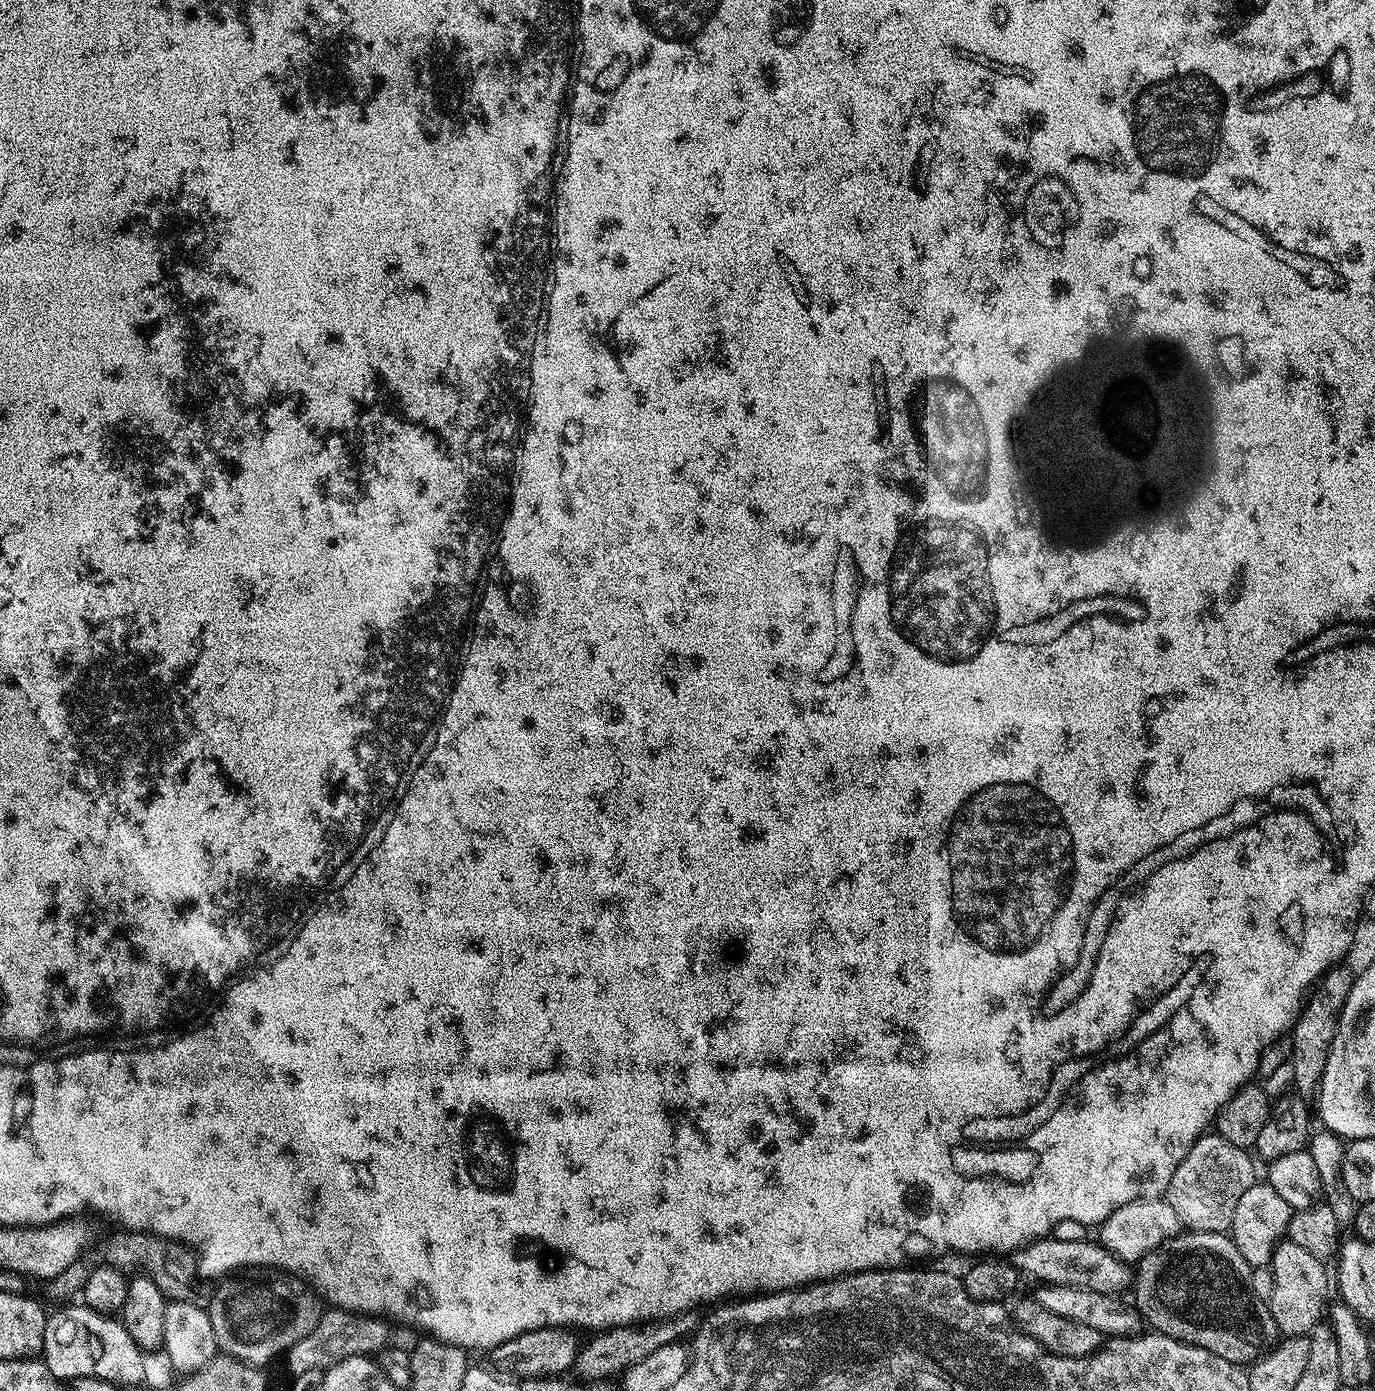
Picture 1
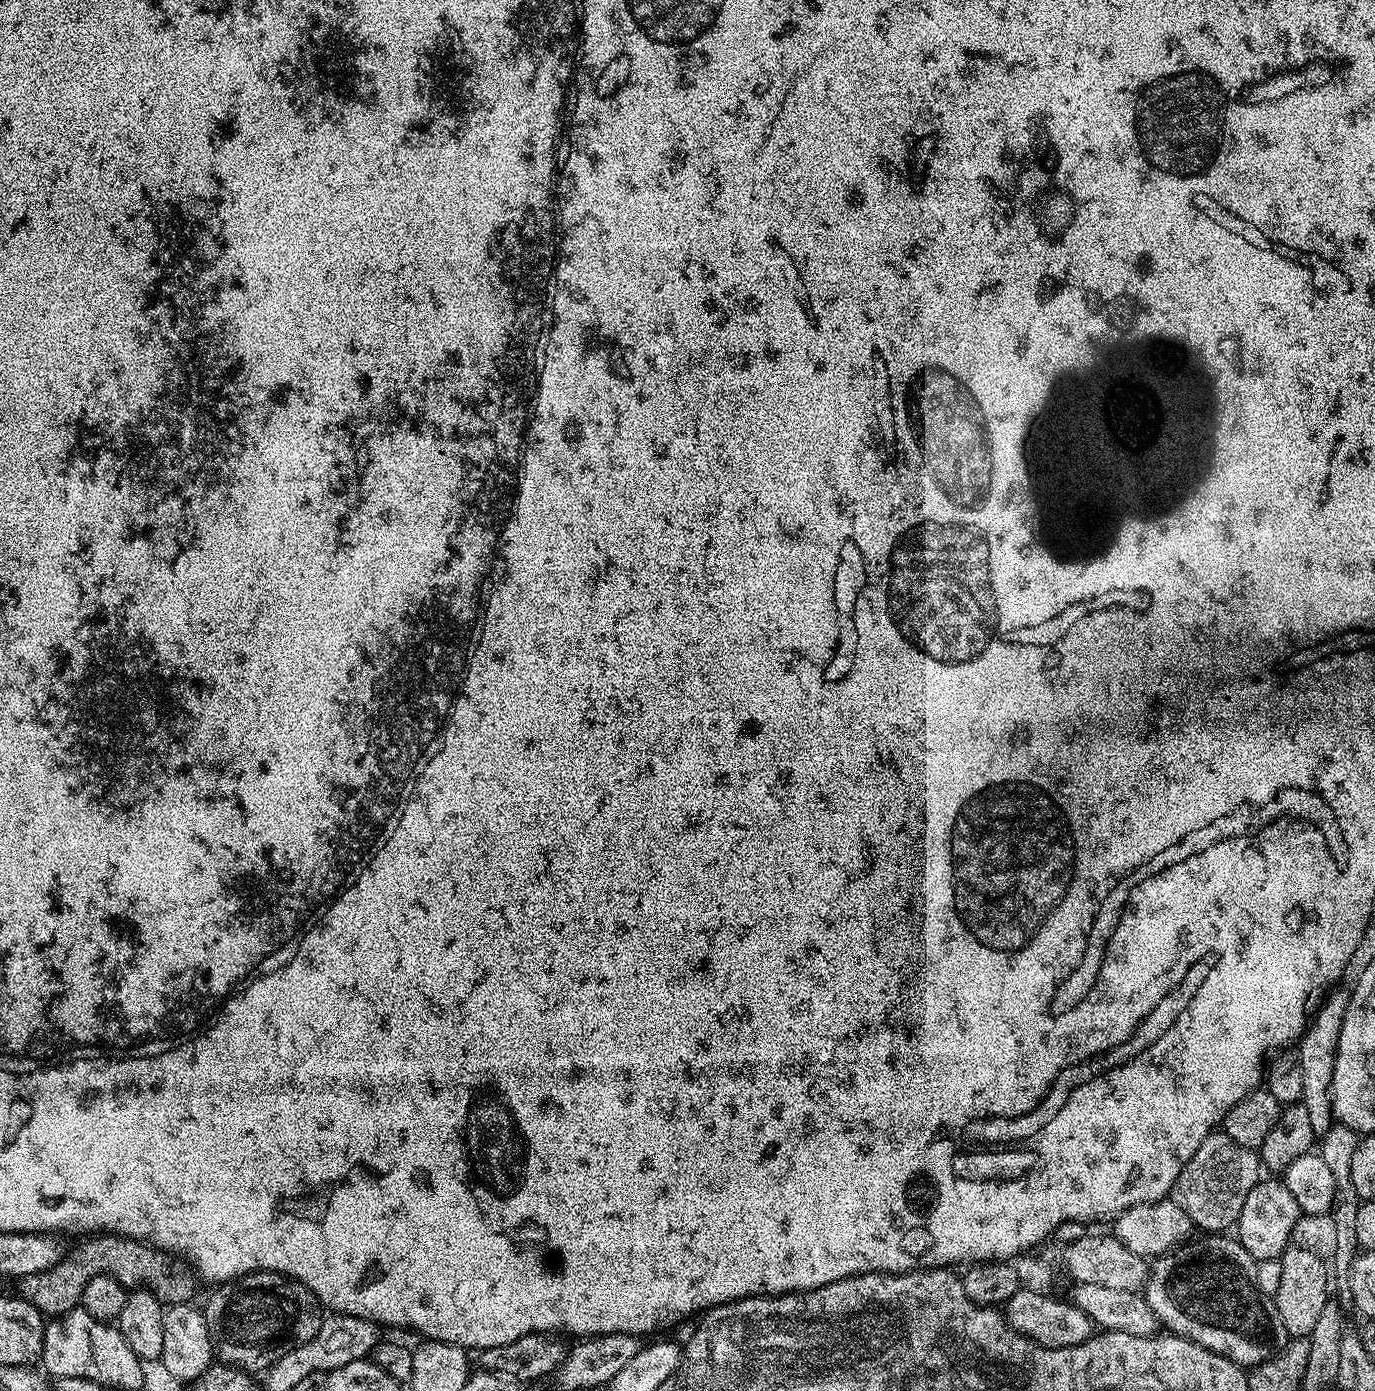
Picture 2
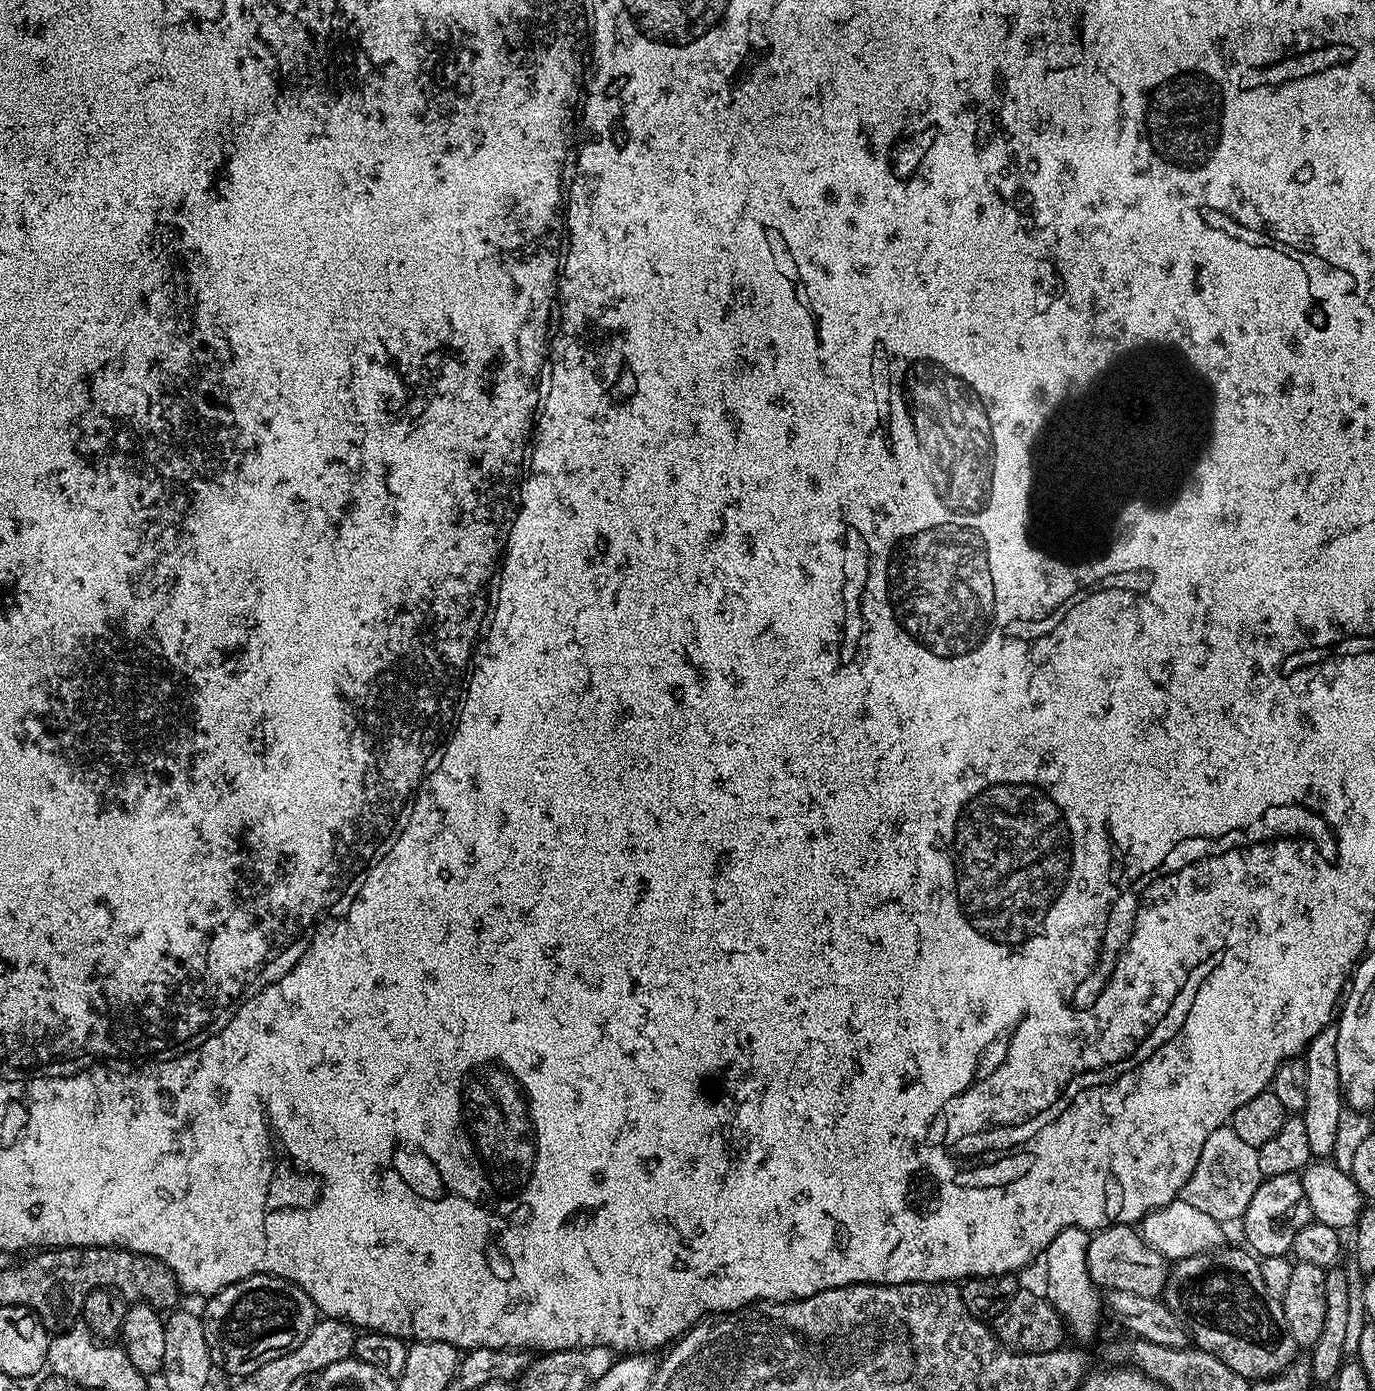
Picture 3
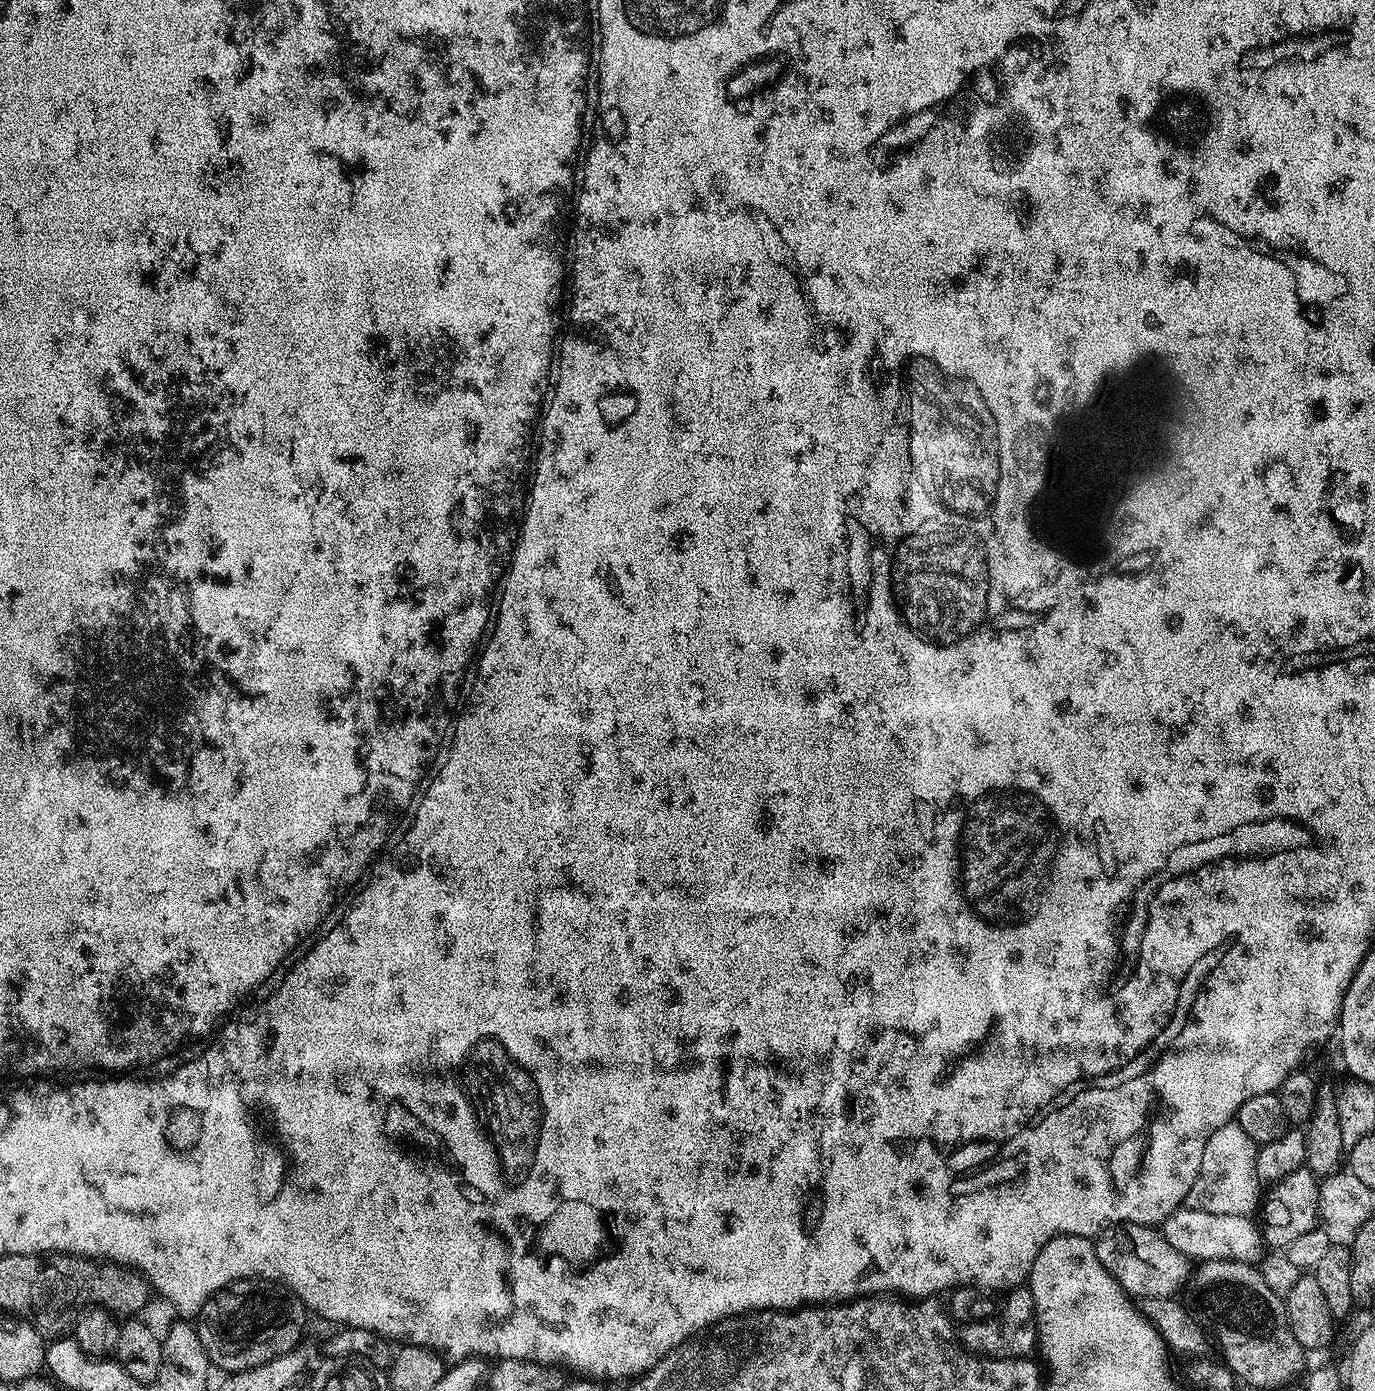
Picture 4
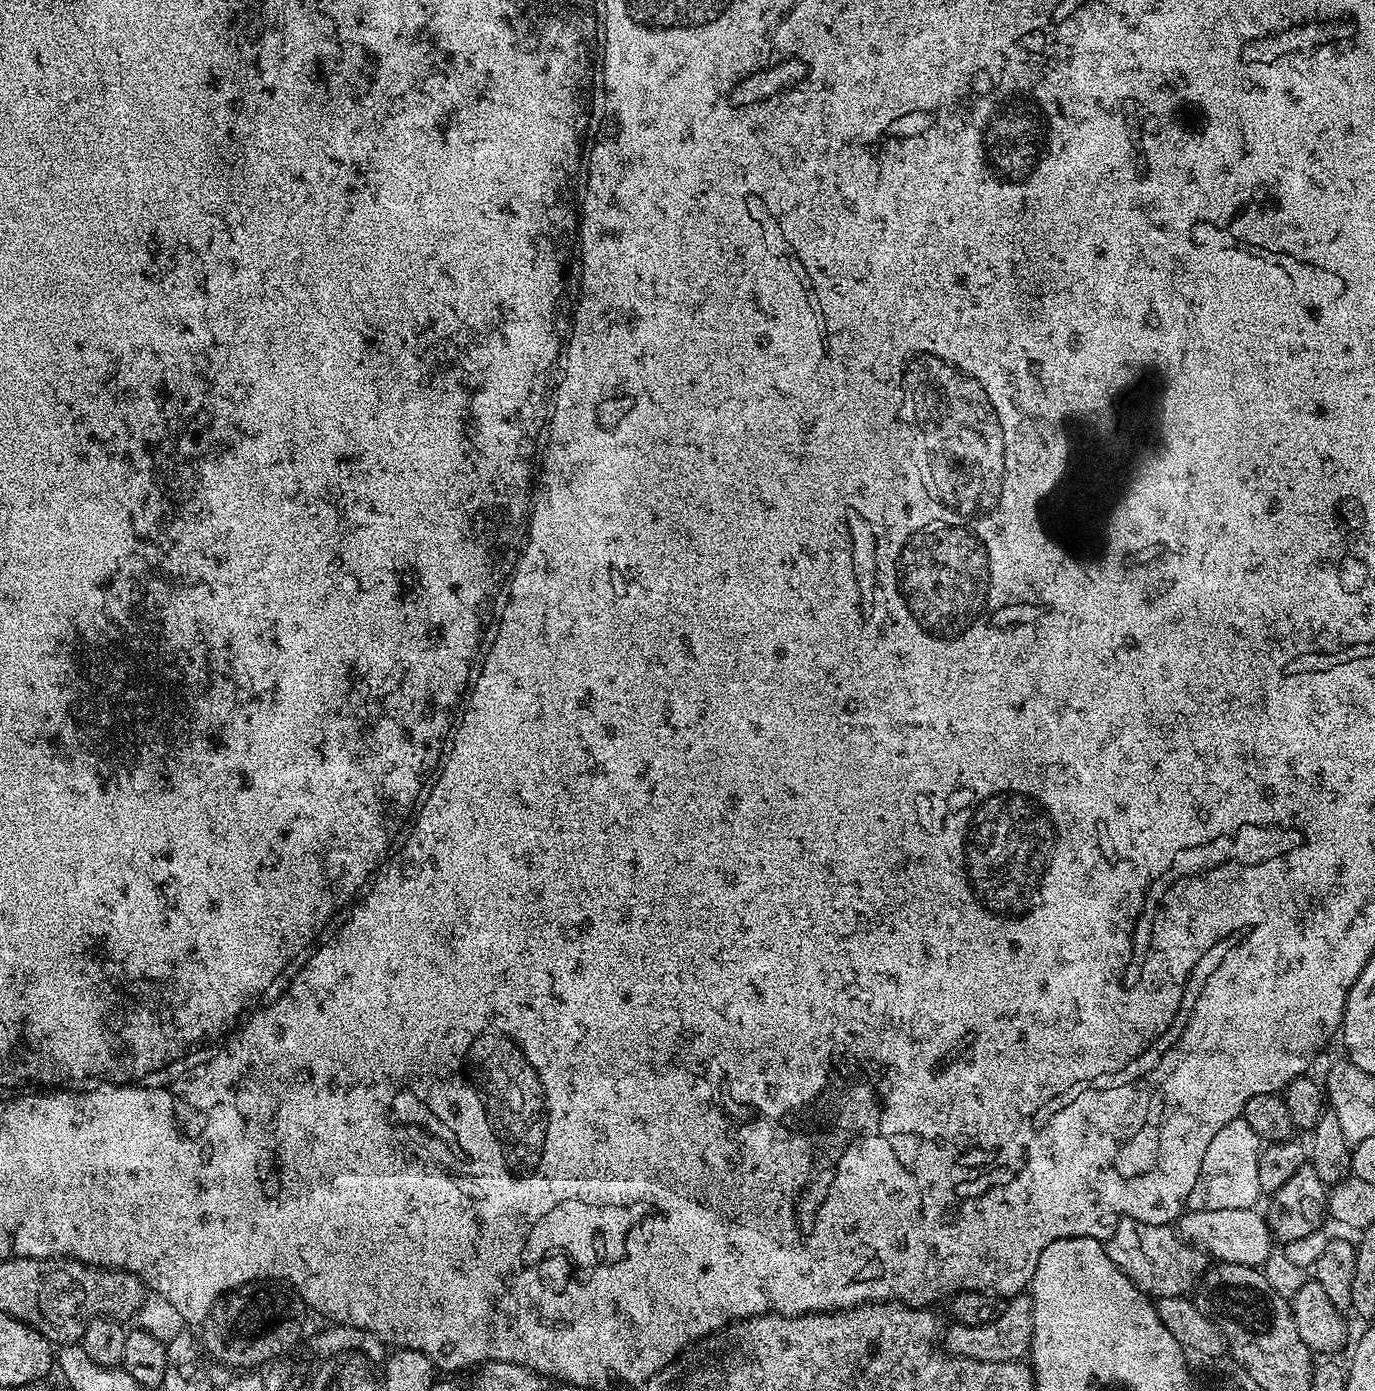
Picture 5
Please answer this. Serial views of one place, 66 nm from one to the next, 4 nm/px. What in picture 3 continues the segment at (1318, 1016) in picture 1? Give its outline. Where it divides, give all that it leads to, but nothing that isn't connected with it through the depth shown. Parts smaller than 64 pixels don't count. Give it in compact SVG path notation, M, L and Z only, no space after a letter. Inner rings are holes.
M1338 1027L1323 1028L1302 1053L1306 1066L1306 1106L1303 1118L1306 1122L1306 1135L1310 1142L1313 1157L1331 1157L1334 1141L1338 1138L1340 1115L1346 1111L1346 1101L1340 1091L1338 1078Z

